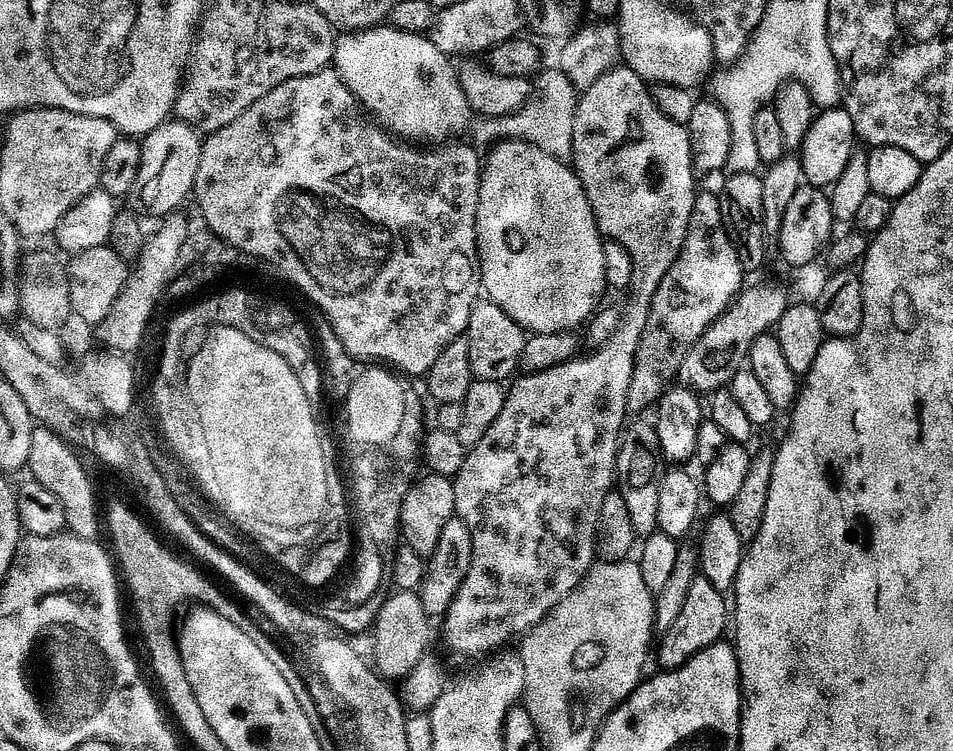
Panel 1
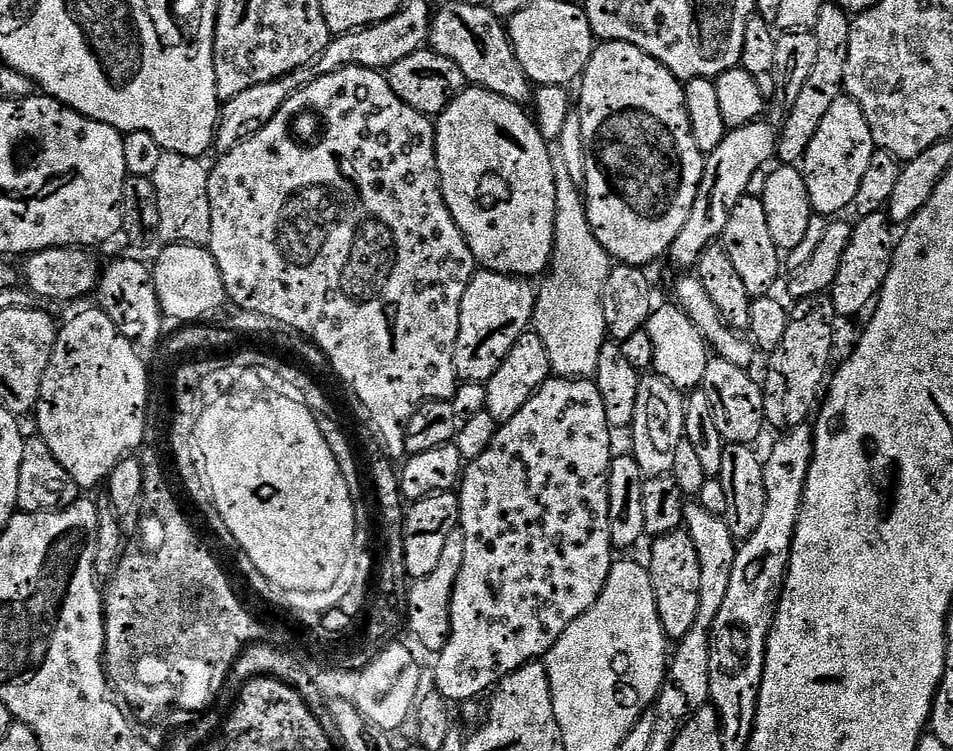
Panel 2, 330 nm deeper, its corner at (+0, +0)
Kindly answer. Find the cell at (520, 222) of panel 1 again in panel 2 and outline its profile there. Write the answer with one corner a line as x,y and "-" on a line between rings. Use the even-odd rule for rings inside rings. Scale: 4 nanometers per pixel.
468,86
435,121
440,189
454,222
462,230
481,269
515,278
539,277
549,271
556,213
556,183
550,144
536,129
535,119
524,111
512,100
487,92
485,88

